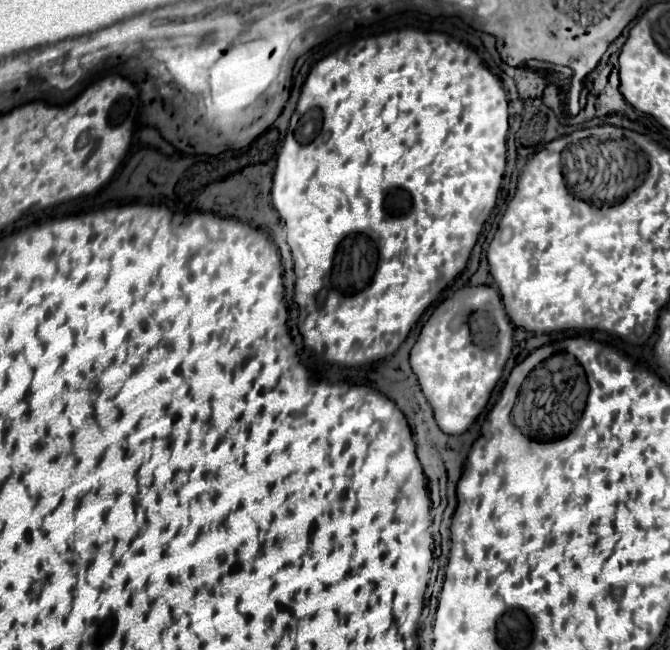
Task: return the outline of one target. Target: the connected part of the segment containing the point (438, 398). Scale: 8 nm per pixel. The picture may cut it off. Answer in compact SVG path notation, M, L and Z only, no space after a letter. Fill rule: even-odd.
M464 286L436 306L432 316L420 330L418 342L410 350L410 366L418 378L418 384L434 408L434 418L442 432L462 434L466 432L478 414L488 404L488 398L502 376L504 364L512 350L512 324L504 314L502 298L492 286ZM470 310L486 310L494 316L498 326L496 338L484 348L472 344L470 330L466 326Z

